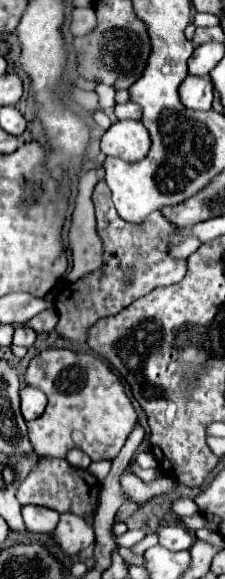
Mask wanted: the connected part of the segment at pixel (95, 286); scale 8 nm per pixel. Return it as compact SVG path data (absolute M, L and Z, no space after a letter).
M104 181L94 187L92 201L96 207L98 235L104 243L102 265L78 281L68 283L66 289L62 287L54 299L54 307L60 317L56 333L76 343L86 343L86 333L98 319L116 315L136 299L148 295L152 289L174 285L186 275L186 259L176 259L170 255L170 249L174 247L170 243L170 235L176 233L176 225L170 223L160 211L148 215L144 223L124 221L116 213L110 199L110 187Z

